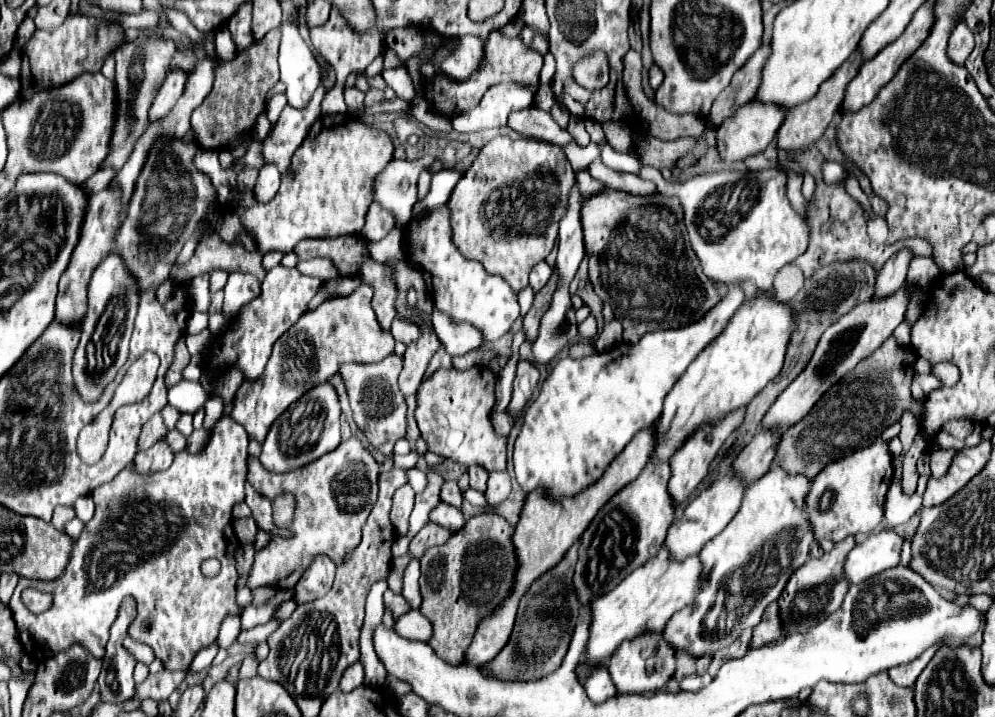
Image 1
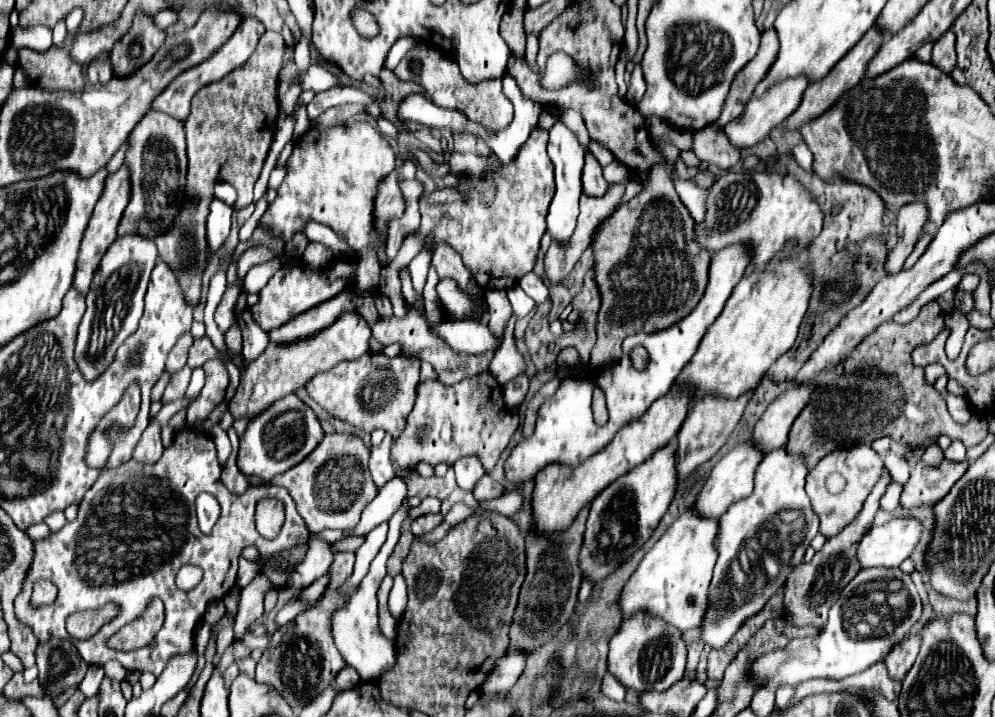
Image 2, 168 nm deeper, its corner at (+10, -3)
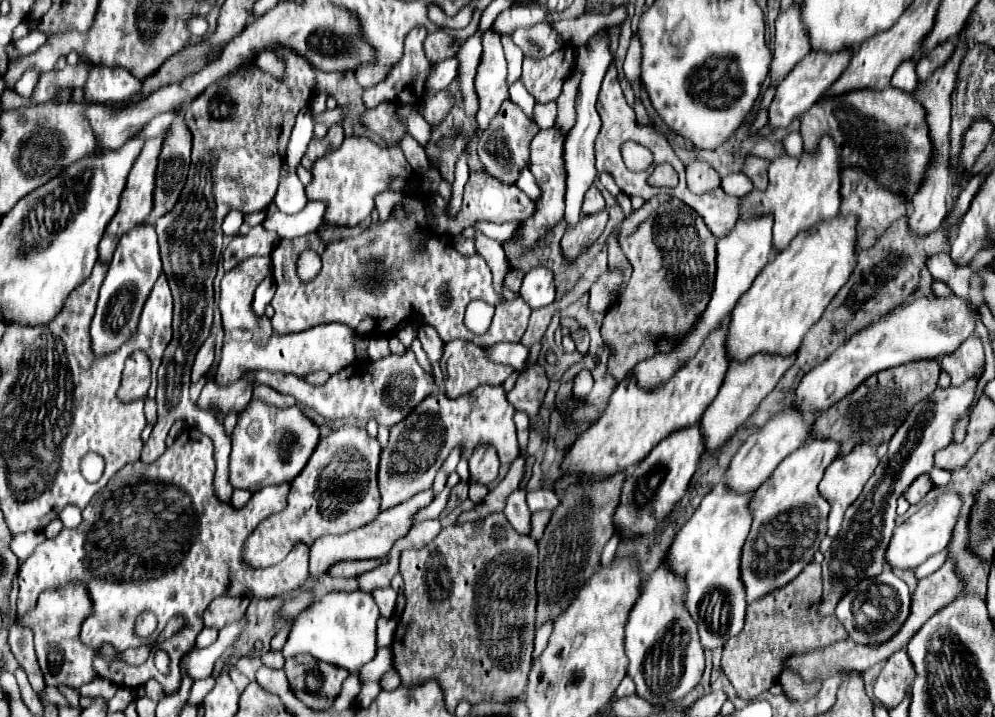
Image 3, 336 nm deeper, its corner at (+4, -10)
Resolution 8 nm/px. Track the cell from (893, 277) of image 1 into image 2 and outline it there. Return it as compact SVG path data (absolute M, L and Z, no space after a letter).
M908 204L908 206L900 208L898 220L896 220L900 238L898 238L896 248L888 254L888 260L886 260L888 274L896 274L902 270L904 260L912 252L926 222L928 222L928 206L926 204Z

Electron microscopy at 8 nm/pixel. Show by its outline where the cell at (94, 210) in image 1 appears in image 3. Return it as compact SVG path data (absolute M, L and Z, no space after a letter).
M162 137L146 141L144 147L142 147L142 151L140 151L140 155L138 155L138 159L134 161L134 167L130 169L126 187L124 187L124 191L122 191L122 195L120 195L118 211L116 211L114 219L108 223L108 227L106 227L106 231L104 231L104 237L102 237L102 241L100 241L100 247L98 247L98 261L100 261L102 265L108 265L108 263L110 263L118 239L120 239L126 231L130 231L130 229L134 229L136 225L140 225L140 223L148 217L148 213L150 213L150 209L152 209L154 173L156 173L156 163L158 163L160 145L162 145Z

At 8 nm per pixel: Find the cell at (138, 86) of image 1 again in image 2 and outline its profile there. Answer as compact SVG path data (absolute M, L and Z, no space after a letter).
M138 12L134 16L132 28L126 32L124 38L116 42L114 50L110 52L110 60L116 68L116 74L126 76L142 68L142 64L146 64L154 56L160 44L164 44L164 38L164 30L154 24L152 16Z

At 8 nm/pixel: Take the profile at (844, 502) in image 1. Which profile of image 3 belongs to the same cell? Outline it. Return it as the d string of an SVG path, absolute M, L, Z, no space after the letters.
M858 445L854 447L848 455L838 457L824 473L824 479L820 481L820 493L822 497L830 503L830 515L828 515L828 535L836 537L838 531L842 529L842 519L846 509L858 499L858 495L862 493L866 481L872 477L874 469L878 467L878 457L876 457L876 449L870 445Z

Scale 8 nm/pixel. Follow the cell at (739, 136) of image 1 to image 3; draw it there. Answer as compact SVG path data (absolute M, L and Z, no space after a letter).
M838 51L838 53L808 53L792 71L790 75L778 85L776 95L770 103L768 111L768 125L772 129L788 127L792 119L798 119L802 113L806 113L822 95L824 91L842 75L842 71L848 67L852 57L852 51Z

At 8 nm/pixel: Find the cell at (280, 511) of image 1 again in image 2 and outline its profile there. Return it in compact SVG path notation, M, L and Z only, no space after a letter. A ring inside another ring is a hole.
M184 428L184 430L176 432L172 444L168 448L164 448L162 458L154 464L140 464L136 460L130 460L128 464L118 466L118 468L106 468L104 464L100 464L98 468L100 468L100 478L84 494L84 498L78 506L78 518L74 522L66 524L62 530L52 532L50 536L46 536L44 540L34 544L32 564L30 564L28 574L24 578L22 590L14 600L16 616L20 616L20 620L24 620L28 626L34 628L34 634L40 642L48 640L52 630L66 630L66 618L72 612L92 610L92 608L100 608L108 602L118 602L122 606L122 616L118 620L114 620L110 624L104 624L88 640L74 640L76 648L80 650L80 656L88 664L104 666L108 660L120 660L120 662L124 662L124 668L128 672L138 670L138 672L152 672L154 676L160 676L160 672L164 670L164 664L168 662L168 656L172 656L174 652L194 650L194 628L202 620L202 616L206 612L206 606L212 600L220 600L224 596L224 592L228 592L236 584L238 560L240 560L240 554L246 546L256 546L260 556L264 559L264 566L260 574L266 576L275 587L285 585L296 566L298 566L298 562L293 564L275 559L280 558L282 560L284 552L288 552L292 548L298 548L298 546L304 546L308 542L308 528L298 514L290 494L282 486L276 486L276 484L249 487L245 495L242 496L230 494L224 488L224 484L220 482L222 466L216 458L216 446L214 446L212 438L206 432L198 432L198 430L192 430L192 428ZM200 492L210 492L220 502L220 508L222 508L220 518L214 524L210 536L204 536L198 530L198 522L196 522L194 502L196 502L196 496ZM267 497L282 500L286 507L286 516L289 516L289 519L285 519L285 524L283 524L278 538L274 542L262 538L256 532L256 526L254 526L256 504ZM184 564L200 566L202 572L204 572L202 582L196 588L192 588L190 592L182 592L182 590L178 590L174 580L166 580L166 574L174 576L176 570L180 570ZM36 580L50 580L58 586L60 594L56 598L56 604L38 606L38 608L34 608L30 604L32 586L34 586ZM152 598L160 598L164 602L164 608L166 608L164 626L156 634L154 642L150 642L142 650L134 650L134 652L118 652L118 650L108 648L106 640L114 632L118 632L122 626L126 626L128 620L140 618Z

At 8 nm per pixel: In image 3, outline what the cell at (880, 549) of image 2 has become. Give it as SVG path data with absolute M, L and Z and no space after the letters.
M942 493L938 499L934 499L932 503L924 505L918 513L908 517L902 525L894 529L894 535L886 549L886 563L894 569L916 569L930 555L936 555L942 549L946 549L956 523L958 509L960 509L960 499L956 497L956 493Z

